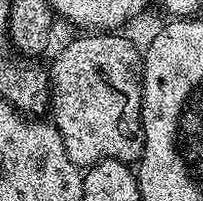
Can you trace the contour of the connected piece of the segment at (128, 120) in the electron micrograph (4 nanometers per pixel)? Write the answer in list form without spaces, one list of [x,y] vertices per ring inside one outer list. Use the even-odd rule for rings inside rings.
[[[92,31],[87,35],[76,35],[72,42],[57,55],[50,65],[50,114],[56,129],[62,135],[62,143],[66,147],[66,155],[70,155],[70,163],[78,167],[97,165],[99,161],[114,159],[129,163],[139,162],[144,153],[144,128],[140,122],[140,104],[142,103],[142,83],[144,82],[144,59],[141,46],[136,46],[128,37],[123,37],[120,31]]]

